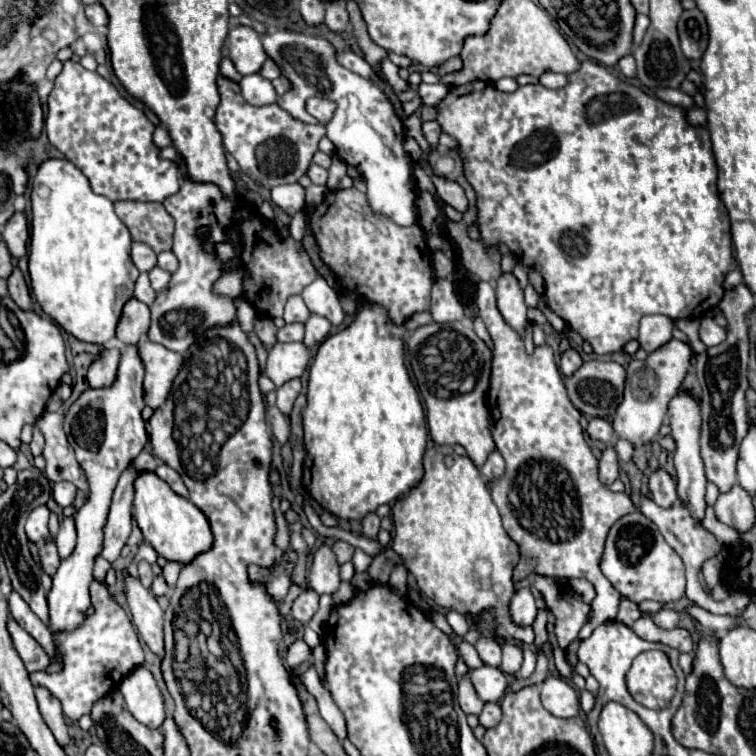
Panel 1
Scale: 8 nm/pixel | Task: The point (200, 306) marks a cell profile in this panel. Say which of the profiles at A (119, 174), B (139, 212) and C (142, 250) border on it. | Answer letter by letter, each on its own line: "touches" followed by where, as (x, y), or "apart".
A: touches (174, 193)
B: touches (173, 224)
C: apart

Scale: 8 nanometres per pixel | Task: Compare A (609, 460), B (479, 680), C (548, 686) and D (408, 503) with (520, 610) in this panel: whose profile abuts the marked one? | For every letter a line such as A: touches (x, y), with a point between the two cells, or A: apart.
A: apart
B: apart
C: apart
D: touches (511, 617)

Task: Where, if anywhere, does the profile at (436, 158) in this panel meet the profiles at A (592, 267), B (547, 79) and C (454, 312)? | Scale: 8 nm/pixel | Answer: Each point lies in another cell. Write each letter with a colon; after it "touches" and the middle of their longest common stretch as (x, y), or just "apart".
A: touches (466, 178)
B: apart
C: apart

